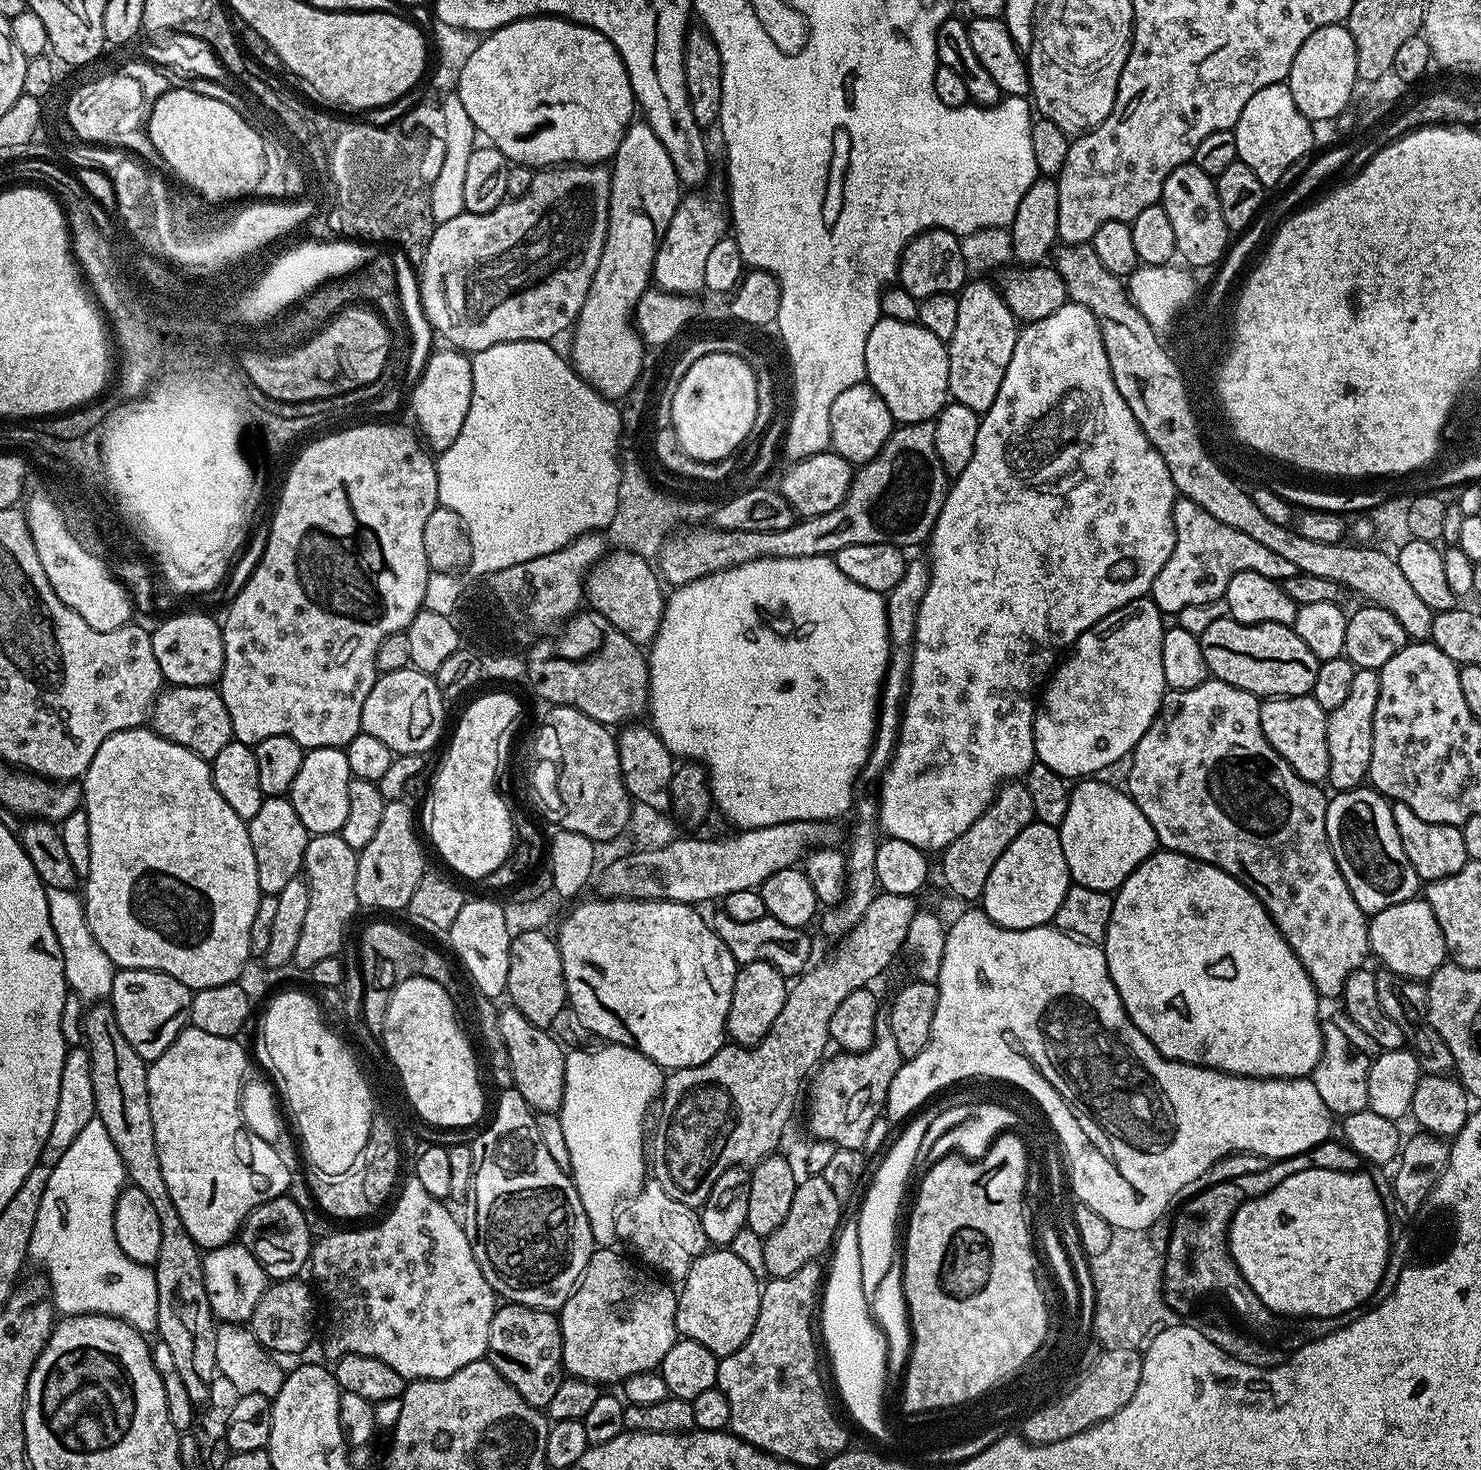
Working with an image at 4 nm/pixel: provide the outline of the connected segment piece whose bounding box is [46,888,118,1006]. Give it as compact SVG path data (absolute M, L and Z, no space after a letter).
M50 888L46 906L50 906L50 926L54 926L54 935L58 938L58 946L62 946L62 966L70 991L88 1006L107 1001L112 995L114 978L118 969L114 962L110 962L106 950L102 950L102 946L98 946L94 934L90 934L90 926L86 922L84 913L83 899L71 888L66 890Z

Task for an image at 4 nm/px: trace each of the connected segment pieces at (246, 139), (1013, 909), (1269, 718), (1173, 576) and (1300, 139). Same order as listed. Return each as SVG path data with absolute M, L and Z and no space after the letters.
M187 86L169 87L168 91L158 98L152 107L152 113L148 115L148 137L154 146L157 157L191 190L201 201L224 202L224 194L232 194L226 190L214 190L214 176L260 176L256 166L260 166L260 147L256 145L256 139L252 137L251 130L244 124L236 110L230 110L228 106L217 98L203 97L202 94L192 93Z
M1034 822L1006 846L1006 854L994 862L994 870L990 870L990 878L986 878L982 910L998 926L1010 930L1030 930L1043 924L1051 925L1058 914L1058 906L1062 906L1062 898L1066 898L1066 890L1070 886L1066 854L1062 854L1060 829L1054 824Z
M1311 694L1306 696L1273 696L1260 706L1260 725L1266 742L1290 765L1303 780L1320 784L1328 779L1330 756L1326 746L1328 713L1318 706Z
M1177 499L1172 507L1172 517L1176 527L1174 550L1170 550L1166 566L1158 570L1158 578L1154 578L1150 593L1152 601L1165 614L1179 614L1186 610L1186 606L1209 604L1221 599L1234 574L1253 572L1281 582L1297 575L1295 566L1289 560L1274 554L1274 550L1266 550L1266 546L1242 534L1242 530L1234 530L1234 526L1218 522L1218 518L1206 514L1206 510L1194 502Z
M1287 83L1266 86L1258 90L1258 94L1254 94L1254 98L1246 102L1246 106L1242 106L1242 118L1238 118L1234 129L1238 142L1236 159L1250 166L1258 182L1262 182L1265 189L1272 190L1272 187L1311 150L1312 128L1314 128L1313 121L1305 118L1298 110L1298 106L1294 106L1294 94L1290 94Z

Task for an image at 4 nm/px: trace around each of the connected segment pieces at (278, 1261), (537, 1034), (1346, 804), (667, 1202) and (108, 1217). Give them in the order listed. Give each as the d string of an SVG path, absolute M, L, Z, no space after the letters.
M285 1194L270 1202L262 1202L262 1206L258 1206L244 1220L238 1233L239 1243L244 1244L254 1258L258 1258L262 1270L272 1282L299 1277L300 1271L303 1268L305 1271L310 1264L314 1235L308 1229L308 1220L299 1202L290 1197Z
M511 1006L499 1009L498 1030L502 1034L504 1045L506 1046L506 1054L508 1055L506 1068L507 1071L512 1071L511 1083L520 1091L522 1098L526 1098L529 1109L535 1110L537 1113L559 1113L560 1103L564 1097L565 1049L560 1049L559 1042L551 1036L553 1033L549 1029L534 1026L534 1022L530 1022L530 1018L526 1018L526 1014L522 1014Z
M1371 787L1336 792L1329 799L1326 834L1334 862L1338 862L1338 870L1342 870L1342 878L1346 878L1350 894L1354 894L1354 902L1358 902L1364 913L1386 910L1386 906L1406 902L1421 891L1421 878L1414 866L1410 866L1410 858L1406 858L1406 850L1402 850L1402 838L1398 838L1392 804Z
M654 1178L647 1179L644 1184L637 1189L634 1195L631 1195L618 1209L615 1218L615 1230L617 1239L623 1244L630 1246L636 1255L640 1256L641 1263L647 1267L654 1267L657 1273L660 1273L667 1279L674 1279L675 1282L682 1282L689 1272L689 1266L695 1257L706 1252L709 1249L709 1242L705 1231L702 1230L699 1213L693 1208L670 1198L668 1194L658 1184Z
M99 1118L86 1122L78 1138L74 1138L66 1154L62 1154L58 1166L54 1166L50 1182L46 1182L46 1194L42 1194L42 1206L38 1206L38 1219L34 1222L34 1234L30 1234L28 1254L44 1267L42 1272L50 1285L50 1299L57 1313L65 1317L113 1316L134 1325L142 1333L152 1334L156 1332L158 1318L155 1271L147 1264L136 1264L126 1258L122 1246L118 1246L118 1238L114 1238L114 1210L127 1180L122 1154L118 1152L118 1146L114 1146L106 1126Z

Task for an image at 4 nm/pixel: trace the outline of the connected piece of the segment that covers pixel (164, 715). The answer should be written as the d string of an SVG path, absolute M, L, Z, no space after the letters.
M212 686L165 687L152 708L150 727L162 738L194 750L194 754L209 762L234 738L226 702L222 702L219 691Z

